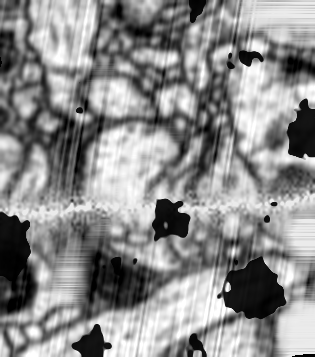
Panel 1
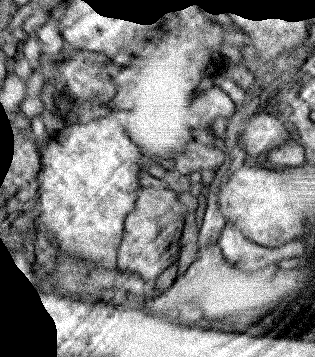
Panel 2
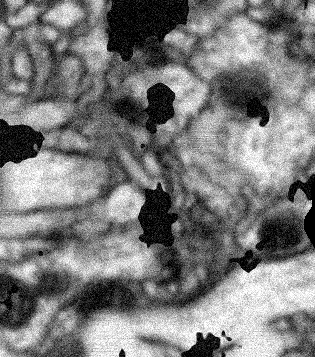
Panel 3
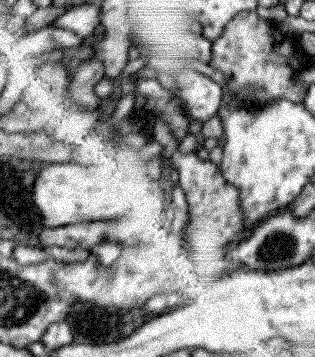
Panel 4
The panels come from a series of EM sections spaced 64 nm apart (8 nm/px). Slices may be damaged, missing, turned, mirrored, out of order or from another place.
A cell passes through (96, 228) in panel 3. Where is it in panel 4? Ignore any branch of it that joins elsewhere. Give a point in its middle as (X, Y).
(108, 254)

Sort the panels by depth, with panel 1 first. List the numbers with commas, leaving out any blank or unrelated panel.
1, 2, 4, 3

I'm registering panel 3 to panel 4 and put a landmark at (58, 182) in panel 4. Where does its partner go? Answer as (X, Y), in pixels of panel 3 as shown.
(31, 165)

